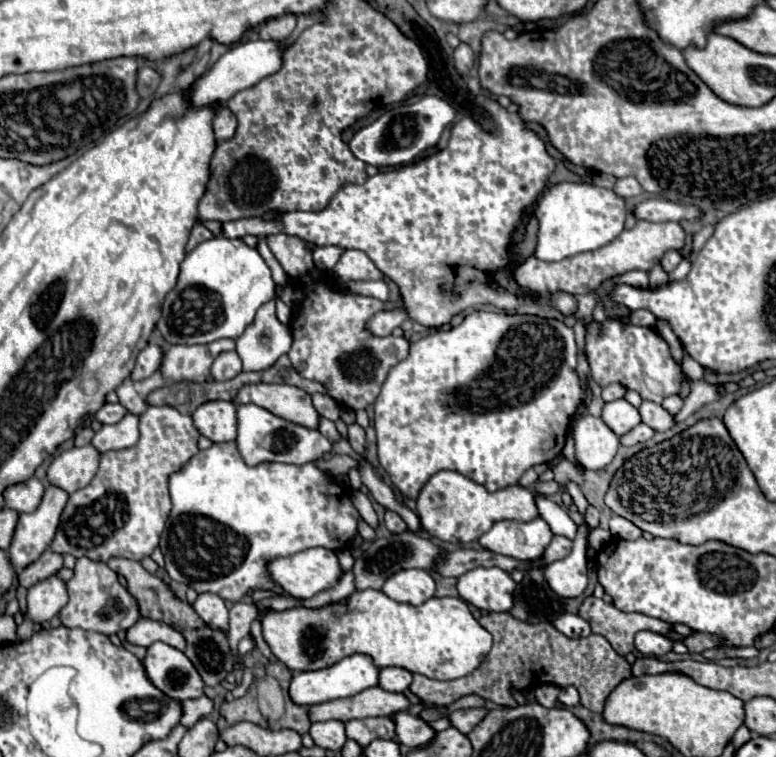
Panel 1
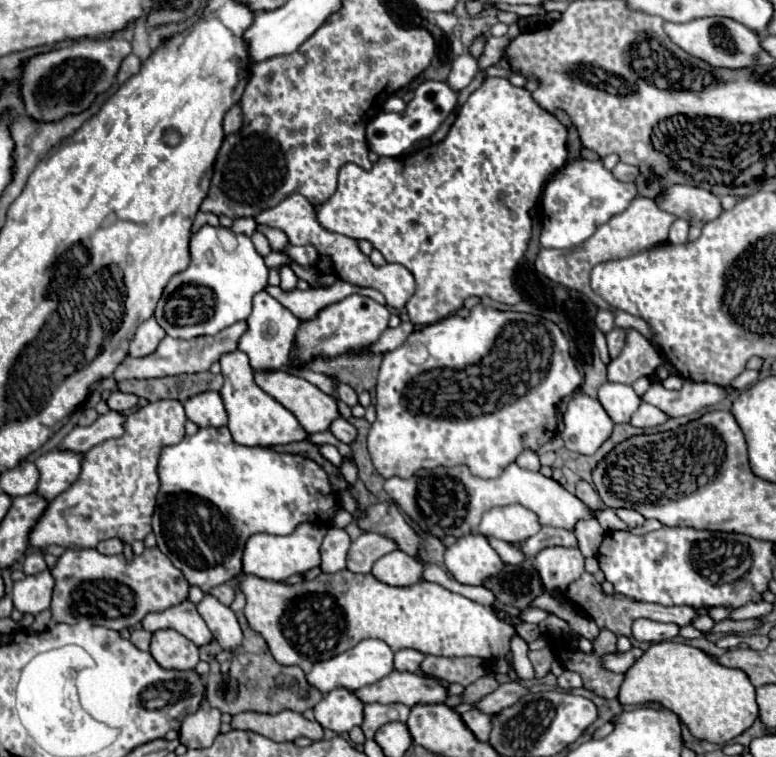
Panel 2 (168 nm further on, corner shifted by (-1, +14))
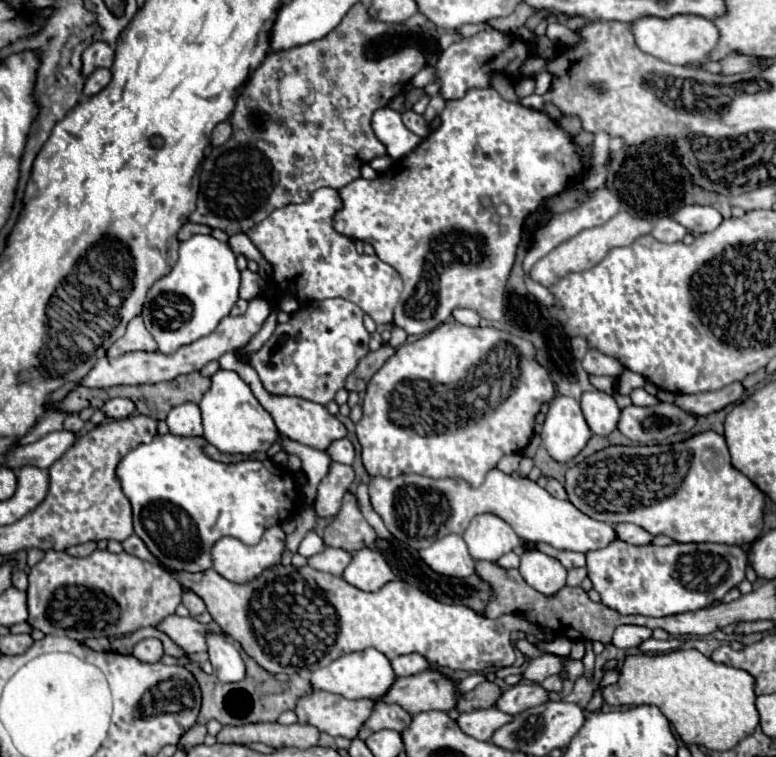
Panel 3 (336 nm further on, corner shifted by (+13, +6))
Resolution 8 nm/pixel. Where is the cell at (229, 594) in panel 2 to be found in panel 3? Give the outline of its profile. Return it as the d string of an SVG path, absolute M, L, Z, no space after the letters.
M183 591L183 601L181 601L189 613L195 617L195 615L201 615L205 611L205 603L193 593L193 591Z

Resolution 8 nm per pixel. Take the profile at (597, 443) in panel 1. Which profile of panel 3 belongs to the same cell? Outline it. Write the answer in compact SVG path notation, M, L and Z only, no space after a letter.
M555 395L541 429L541 441L555 461L573 459L591 439L591 429L585 423L579 401L565 395Z

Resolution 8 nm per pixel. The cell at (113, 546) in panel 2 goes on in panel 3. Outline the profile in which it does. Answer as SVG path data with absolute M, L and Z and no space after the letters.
M89 541L89 543L81 543L81 545L73 545L73 547L67 547L65 551L69 553L69 555L73 555L73 557L87 557L89 553L93 553L95 551L95 543L93 541Z

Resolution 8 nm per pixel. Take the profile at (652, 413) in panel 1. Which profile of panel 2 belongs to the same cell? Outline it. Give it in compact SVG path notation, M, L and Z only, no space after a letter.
M685 379L679 391L669 391L659 381L653 381L641 399L661 409L667 417L681 417L701 411L703 407L715 405L729 393L731 389L725 391L713 383L697 383L691 379Z

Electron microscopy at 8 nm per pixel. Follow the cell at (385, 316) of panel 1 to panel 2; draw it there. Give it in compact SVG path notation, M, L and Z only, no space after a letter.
M349 295L339 303L333 303L317 313L317 317L309 321L301 321L299 331L295 333L297 351L293 353L293 365L303 365L315 355L323 357L337 357L349 351L363 349L365 345L379 339L379 335L389 325L389 307L379 305L377 301L363 297L363 295Z

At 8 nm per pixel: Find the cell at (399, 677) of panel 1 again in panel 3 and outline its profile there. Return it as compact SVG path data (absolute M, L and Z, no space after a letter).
M409 653L409 655L399 655L391 661L397 677L405 677L405 675L415 675L415 673L421 673L425 669L429 669L429 661L419 655L419 653Z

